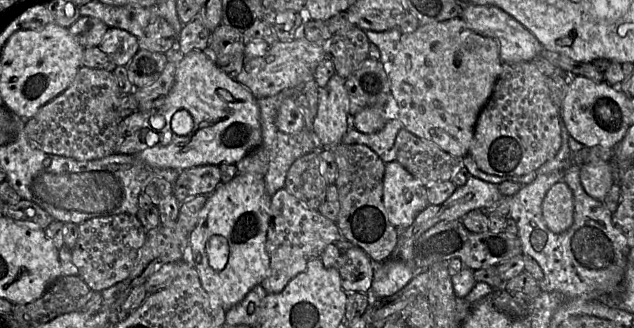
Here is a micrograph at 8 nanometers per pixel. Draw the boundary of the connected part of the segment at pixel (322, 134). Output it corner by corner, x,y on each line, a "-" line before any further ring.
336,73
325,87
319,87
317,114
313,133
323,148
334,148
342,142
349,129
349,98
345,79

